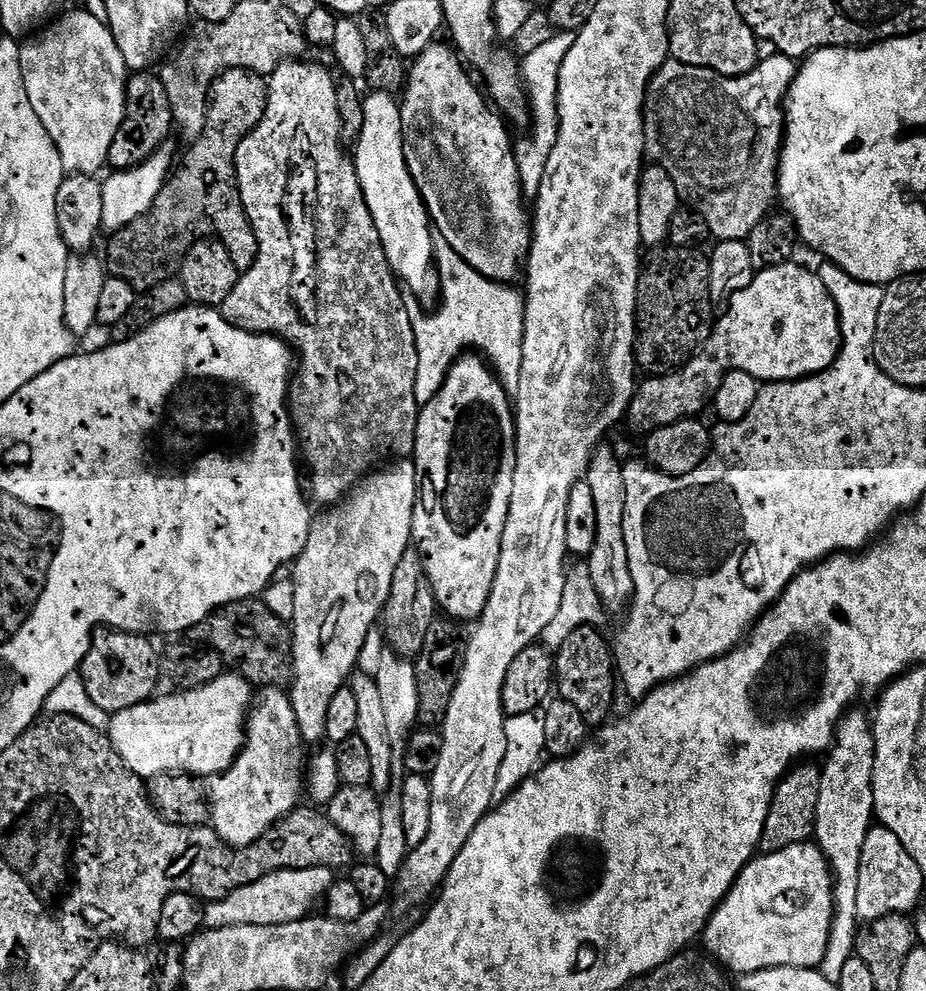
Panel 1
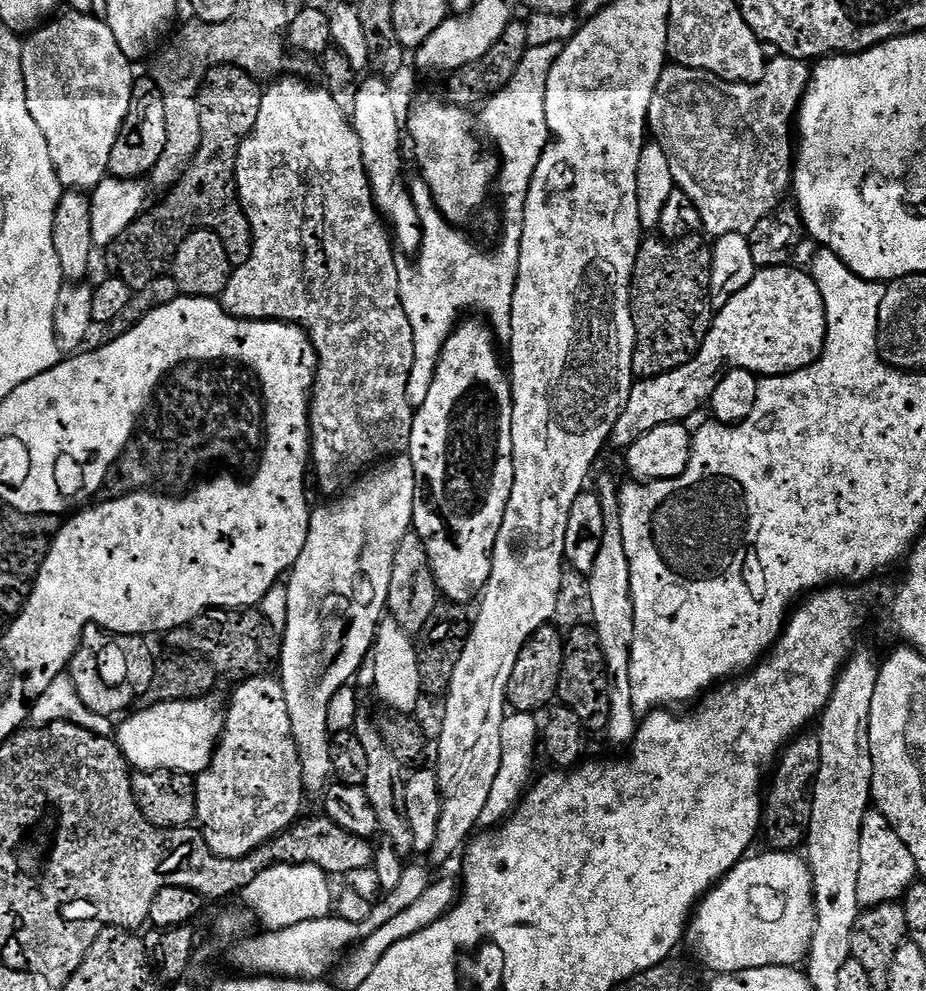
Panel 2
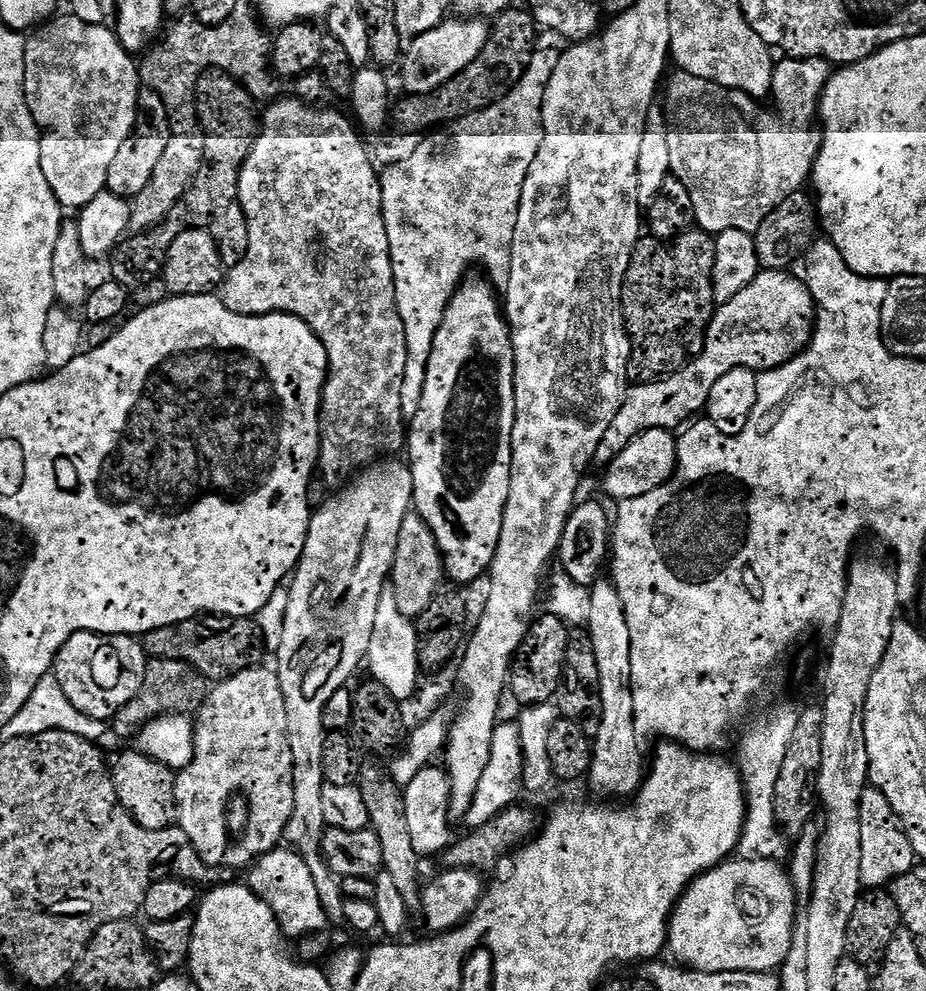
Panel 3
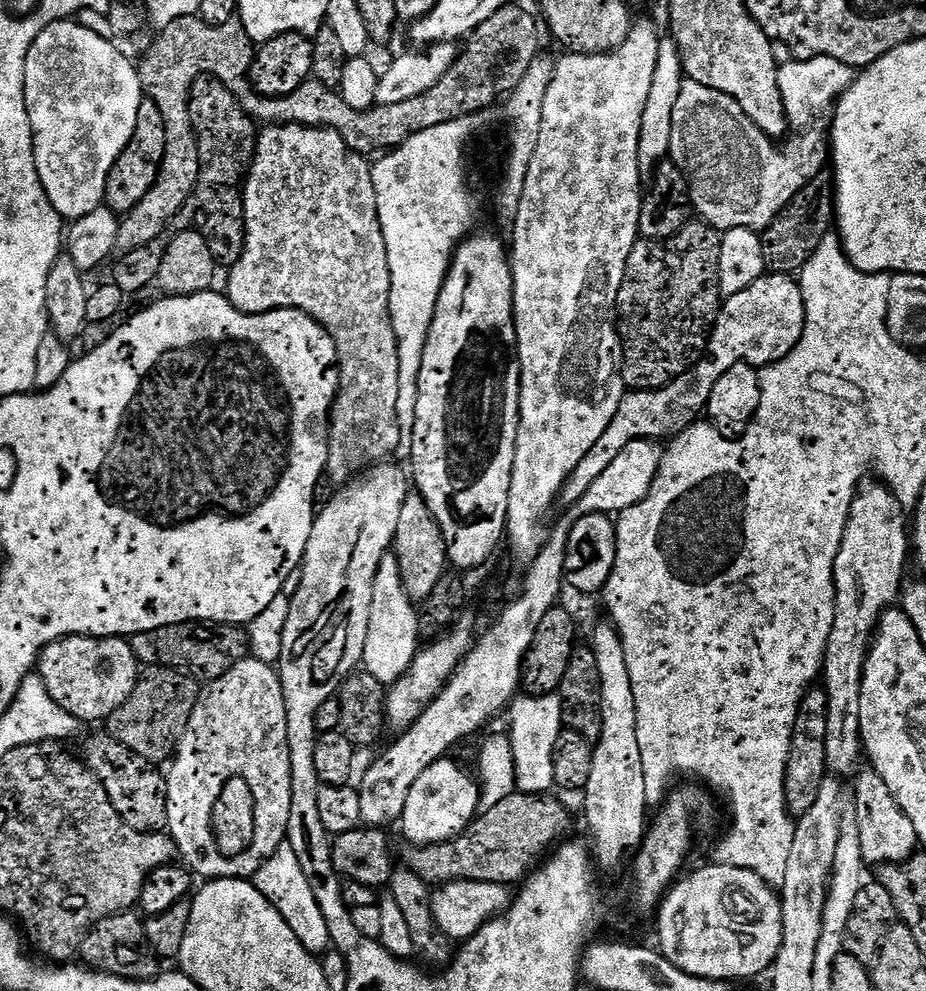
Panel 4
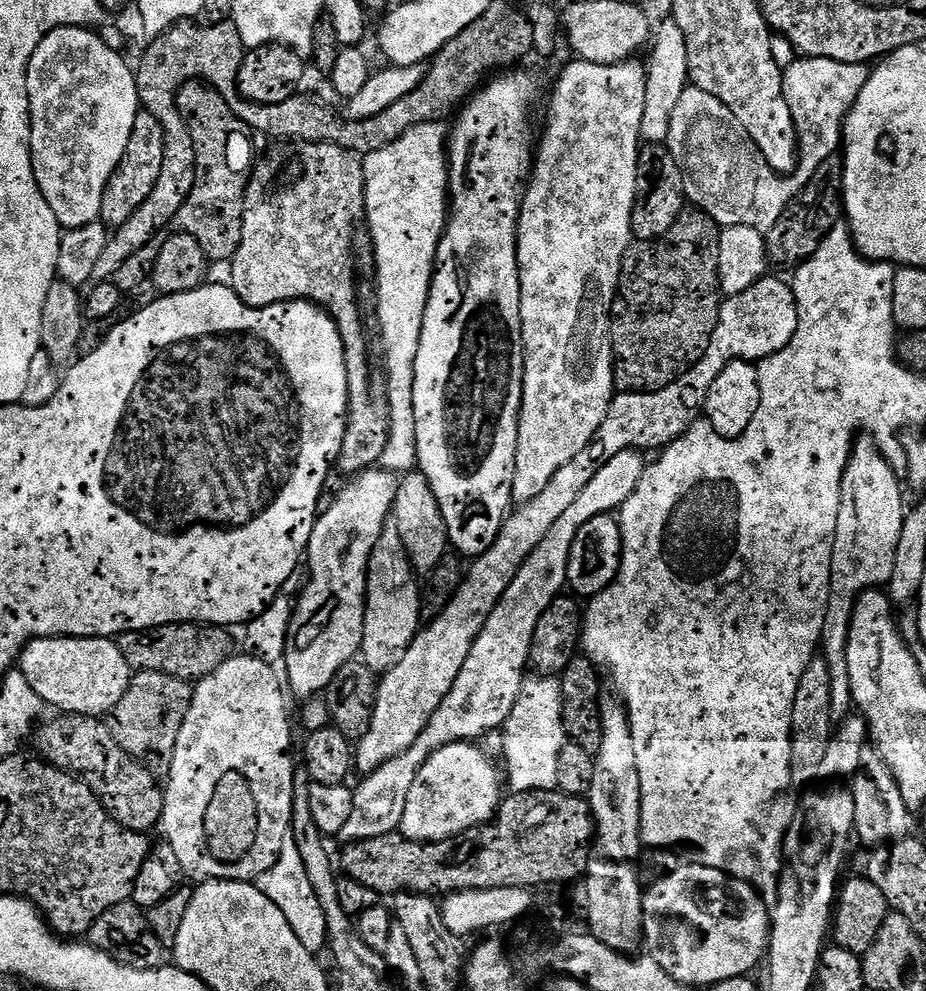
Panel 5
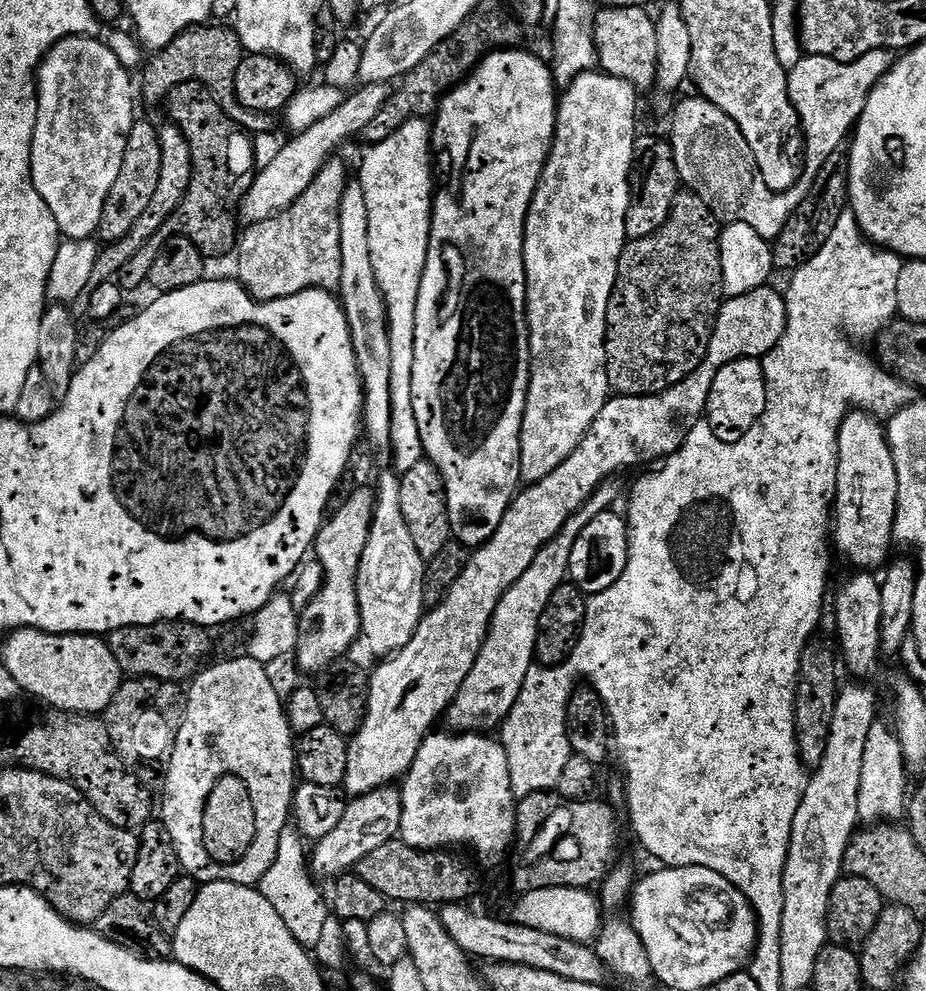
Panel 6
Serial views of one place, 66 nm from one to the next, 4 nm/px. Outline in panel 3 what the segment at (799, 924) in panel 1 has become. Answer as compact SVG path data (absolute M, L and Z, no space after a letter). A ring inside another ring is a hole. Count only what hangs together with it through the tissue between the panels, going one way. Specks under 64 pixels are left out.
M729 858L717 868L711 868L709 872L696 877L672 910L672 918L668 922L667 951L672 951L681 965L698 972L776 972L792 945L792 923L796 920L798 899L792 877L782 865L774 860Z

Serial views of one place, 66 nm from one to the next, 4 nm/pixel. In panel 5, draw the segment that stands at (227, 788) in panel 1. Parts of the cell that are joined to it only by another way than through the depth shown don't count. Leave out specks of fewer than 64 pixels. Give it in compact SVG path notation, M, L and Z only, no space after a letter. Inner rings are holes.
M234 654L226 662L222 662L222 666L218 666L218 670L214 670L214 674L210 674L206 678L202 678L193 687L192 701L190 702L190 710L186 710L186 722L182 722L182 730L178 730L178 742L172 751L172 765L166 769L168 776L168 784L163 785L164 790L164 809L162 810L162 818L159 827L164 828L163 839L170 846L170 850L174 850L174 855L178 857L178 862L182 865L185 877L196 879L196 882L207 882L210 880L243 880L245 882L256 882L260 875L266 873L275 862L278 861L279 852L282 850L282 841L285 833L292 829L292 815L298 810L296 804L296 768L298 772L298 764L292 761L292 724L288 721L288 704L284 701L284 692L286 696L286 688L276 677L277 669L271 664L262 662L258 658L247 654ZM231 771L242 773L246 781L249 782L251 790L254 792L254 798L257 799L258 808L258 836L254 841L254 846L250 847L244 858L239 858L233 864L223 864L222 861L214 858L208 849L207 842L204 837L203 822L206 818L206 808L210 804L210 800L214 795L215 786L221 781L226 774Z

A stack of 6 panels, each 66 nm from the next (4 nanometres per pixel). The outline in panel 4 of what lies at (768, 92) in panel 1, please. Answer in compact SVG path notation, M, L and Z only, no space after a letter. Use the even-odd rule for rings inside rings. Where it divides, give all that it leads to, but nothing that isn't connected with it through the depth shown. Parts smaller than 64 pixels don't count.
M825 56L789 61L789 64L779 65L784 113L788 115L789 125L804 128L804 136L794 137L792 144L786 145L781 152L772 145L775 144L773 137L758 130L730 94L710 90L702 86L702 82L687 78L682 82L678 106L674 106L672 147L679 150L687 144L700 144L704 151L700 156L704 164L685 163L684 175L692 191L695 215L721 233L732 228L768 228L776 215L821 175L824 163L827 160L829 163L830 129L836 115L836 102L851 86L854 70L838 62L838 58Z

